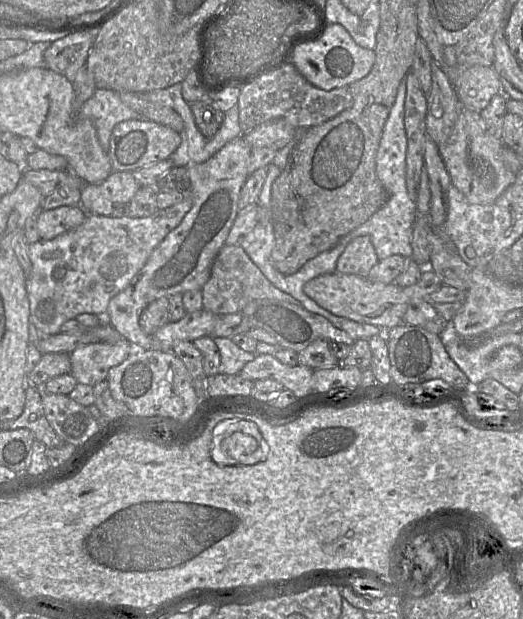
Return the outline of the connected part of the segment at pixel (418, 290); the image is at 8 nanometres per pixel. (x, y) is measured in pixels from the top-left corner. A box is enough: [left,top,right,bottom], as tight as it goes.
[303,267,442,331]

